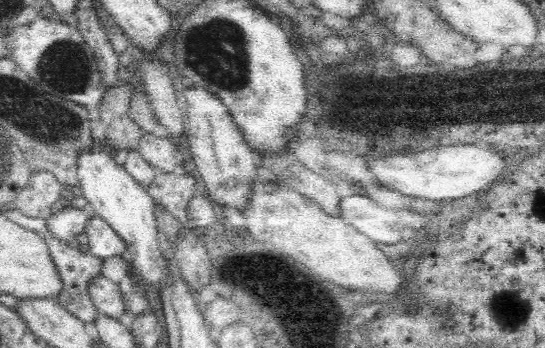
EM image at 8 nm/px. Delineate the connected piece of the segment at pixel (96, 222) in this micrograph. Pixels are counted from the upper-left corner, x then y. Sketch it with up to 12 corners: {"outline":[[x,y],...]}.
{"outline":[[100,217],[84,228],[89,249],[100,260],[121,256],[125,242]]}

